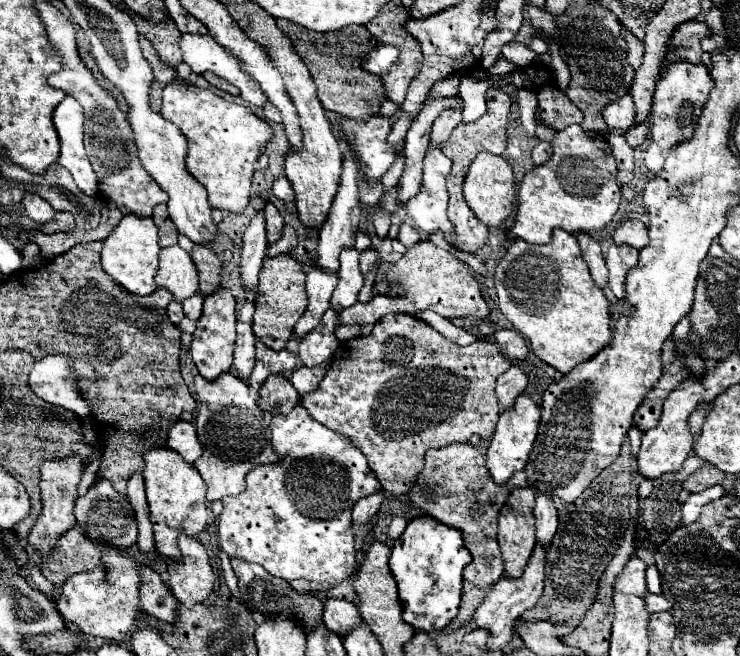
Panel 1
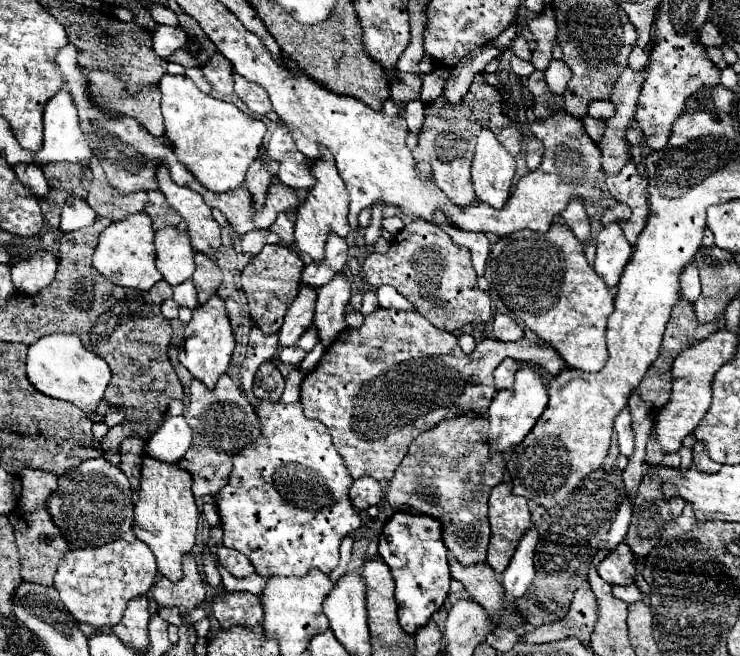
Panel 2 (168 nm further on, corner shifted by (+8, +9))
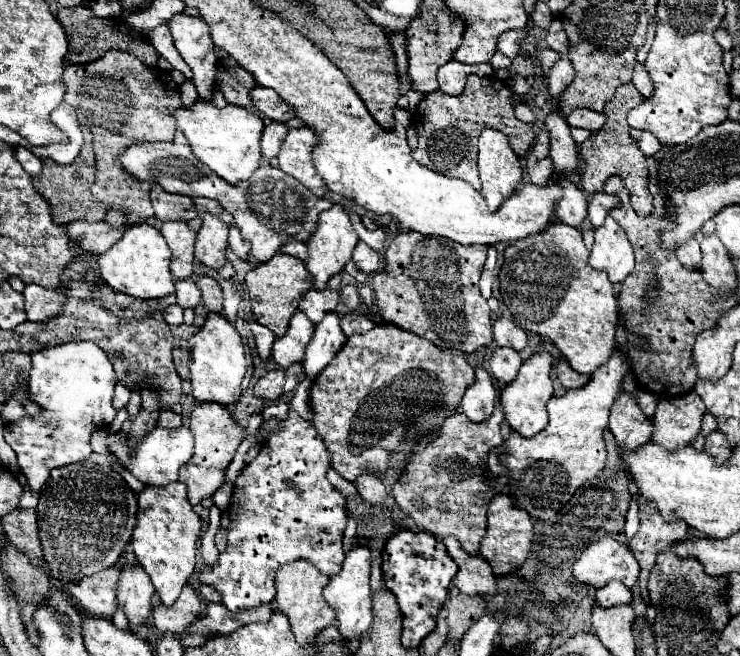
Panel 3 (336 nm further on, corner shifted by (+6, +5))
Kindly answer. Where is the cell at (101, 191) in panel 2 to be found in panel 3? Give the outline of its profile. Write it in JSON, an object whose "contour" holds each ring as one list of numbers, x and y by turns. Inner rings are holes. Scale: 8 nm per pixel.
{"contour":[[108,51,102,59,86,65,68,65,64,69,66,95,64,101,76,109,78,121,92,133,96,153,96,181,92,195,106,205,120,205,126,209,130,223,144,221,154,215,150,203,150,181,136,181,122,167,120,153,144,141,170,141,174,139,176,121,174,111,182,105,180,89,160,67,146,67,142,61,126,51]]}

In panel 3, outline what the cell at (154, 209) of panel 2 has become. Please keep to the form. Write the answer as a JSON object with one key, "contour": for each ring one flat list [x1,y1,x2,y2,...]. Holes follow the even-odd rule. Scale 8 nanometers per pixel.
{"contour":[[154,185,150,191,152,205,156,209,158,221,190,221,196,217,196,209,190,197,168,193,162,187]]}

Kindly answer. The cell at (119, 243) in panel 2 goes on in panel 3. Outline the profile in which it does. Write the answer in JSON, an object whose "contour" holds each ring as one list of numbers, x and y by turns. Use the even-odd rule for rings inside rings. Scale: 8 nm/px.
{"contour":[[148,223,130,227,124,237,98,257,100,277,114,289,136,299,158,299,174,293,174,279,170,273,170,249,160,231]]}

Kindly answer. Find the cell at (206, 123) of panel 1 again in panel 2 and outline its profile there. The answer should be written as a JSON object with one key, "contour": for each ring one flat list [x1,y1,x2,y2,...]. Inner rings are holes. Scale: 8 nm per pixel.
{"contour":[[164,75,160,79,162,91,162,115,166,125,166,139,172,143,174,153,190,173,214,193,236,189,244,183,250,163,258,157,266,125,242,113,234,103,216,99,202,93,184,75]]}

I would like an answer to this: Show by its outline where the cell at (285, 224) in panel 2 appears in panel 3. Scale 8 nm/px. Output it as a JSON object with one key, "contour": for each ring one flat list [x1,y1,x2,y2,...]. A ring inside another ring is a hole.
{"contour":[[286,243,284,247,282,247,282,253,288,253,288,255,292,255,292,257,298,257,300,261,304,261,306,263,306,259,308,259,308,249,306,249,306,243]]}

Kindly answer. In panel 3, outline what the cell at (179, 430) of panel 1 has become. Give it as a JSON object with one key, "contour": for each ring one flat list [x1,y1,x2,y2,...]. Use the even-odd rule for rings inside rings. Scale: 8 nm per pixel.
{"contour":[[154,427,150,433,146,433,146,437,140,439,138,447,134,449,134,455,130,459,130,445,128,445,128,437,120,435,120,431,108,431,108,451,116,457,118,465,122,465,126,471,130,471,138,481,142,481,144,485,152,485,152,487,166,487,174,481,178,481,178,469,190,461,192,453,194,453,194,439,188,427,178,427,178,429,162,429,162,427]]}

